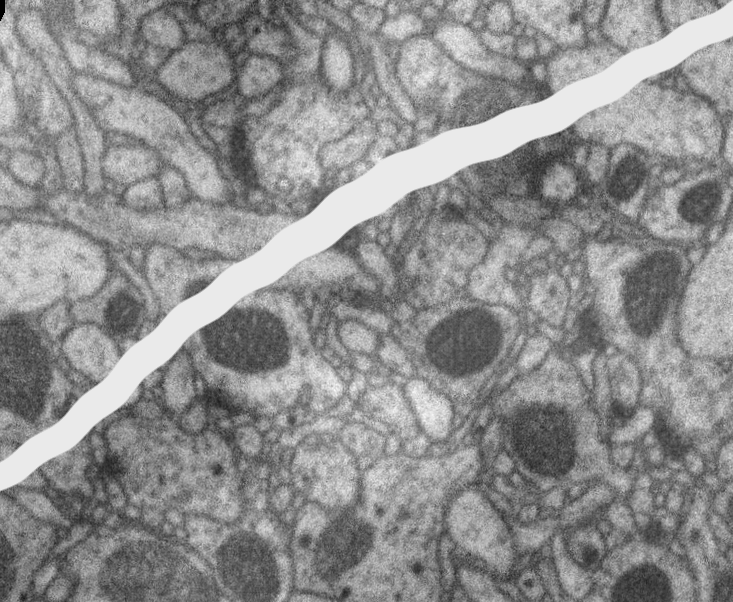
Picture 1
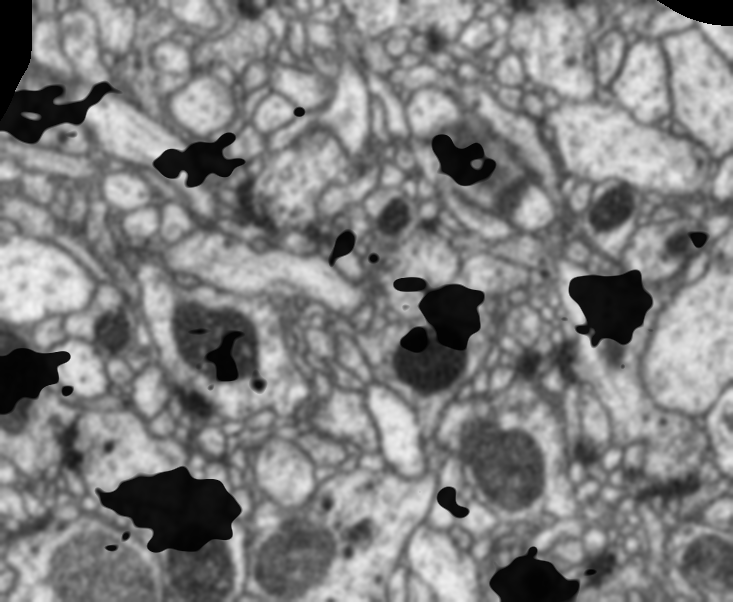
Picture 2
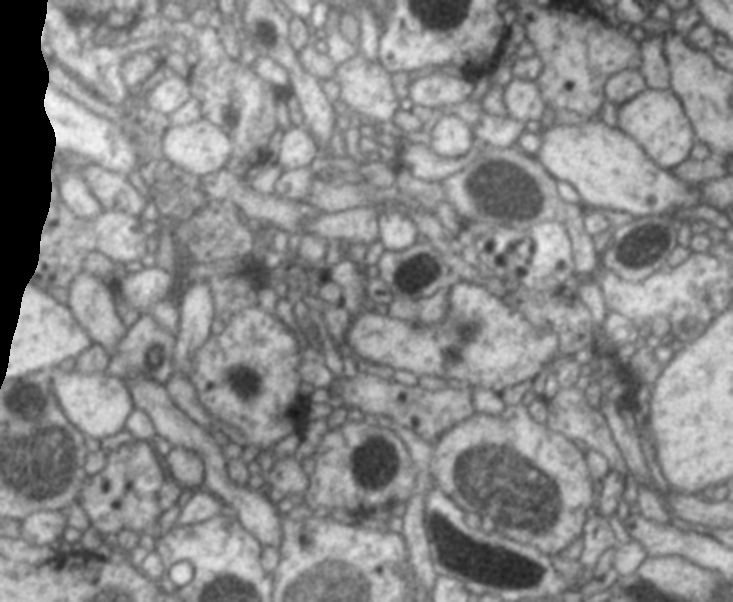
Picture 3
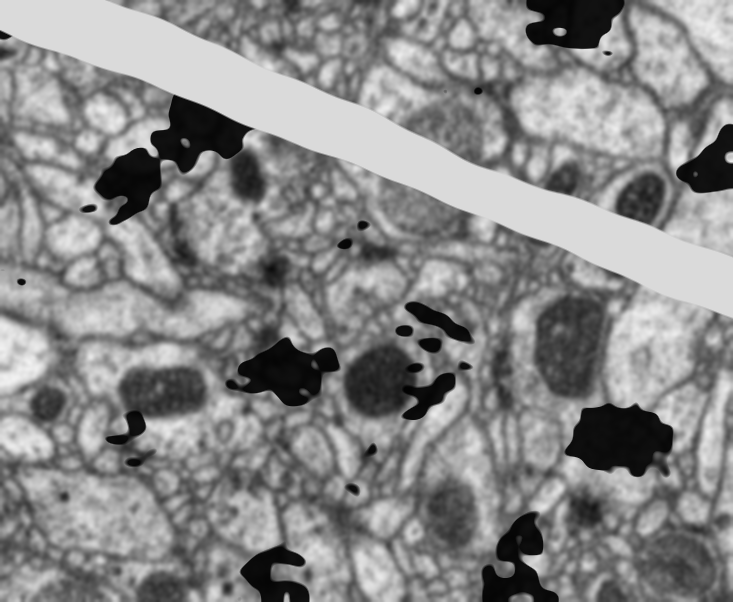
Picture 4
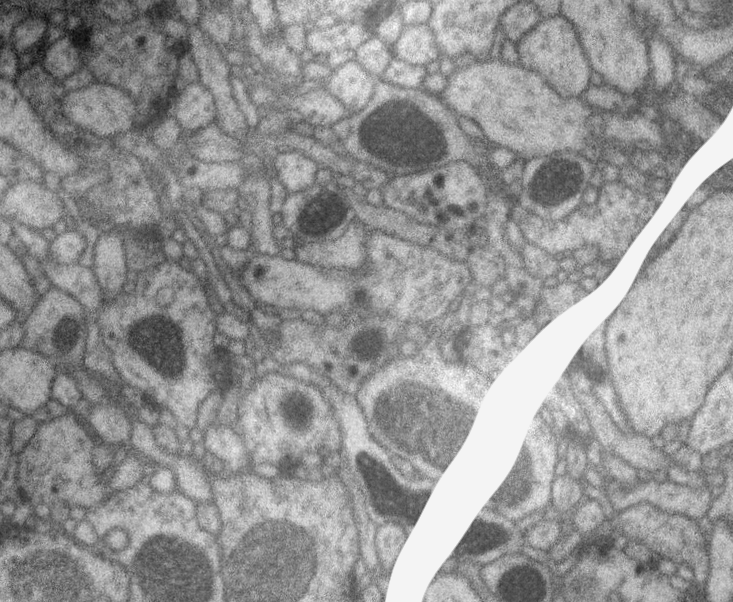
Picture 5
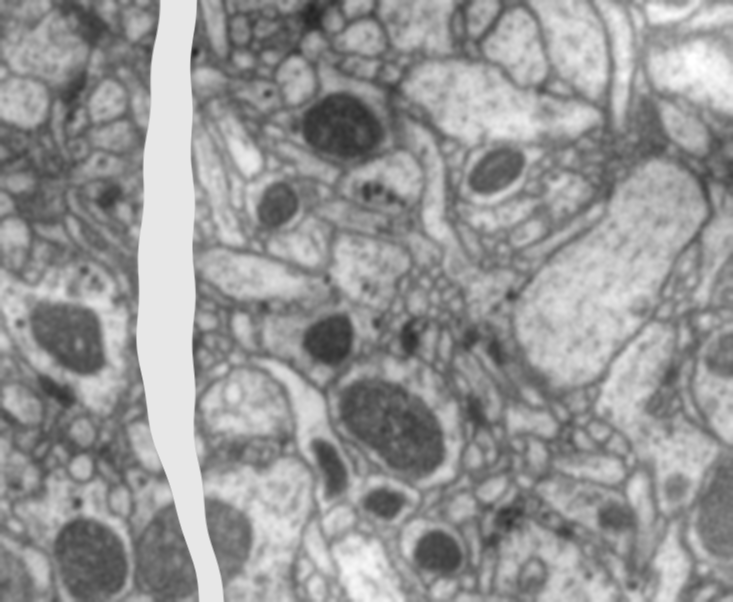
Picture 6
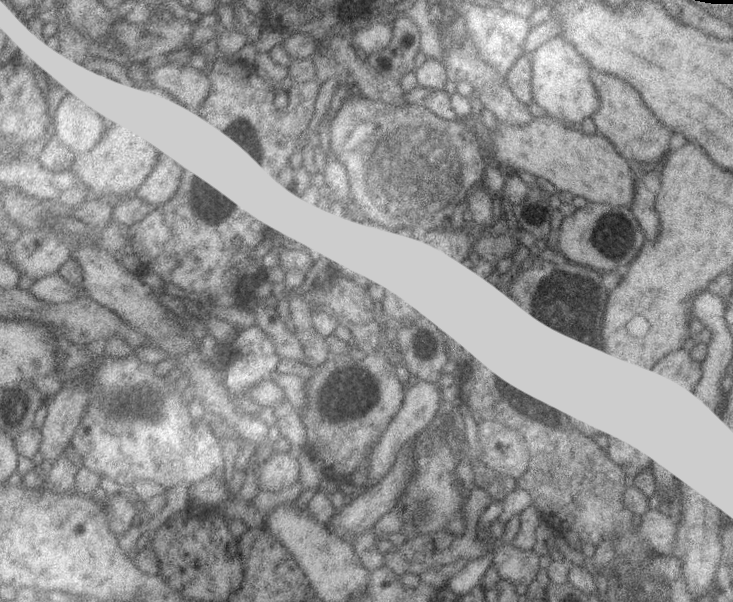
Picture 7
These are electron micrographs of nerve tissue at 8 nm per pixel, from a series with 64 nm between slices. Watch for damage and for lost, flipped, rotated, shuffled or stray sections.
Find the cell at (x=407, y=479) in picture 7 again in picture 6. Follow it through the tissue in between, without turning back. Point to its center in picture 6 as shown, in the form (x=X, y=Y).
(x=227, y=539)

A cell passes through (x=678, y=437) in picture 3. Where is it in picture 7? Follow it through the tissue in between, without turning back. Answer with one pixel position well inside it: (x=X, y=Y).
(x=706, y=224)

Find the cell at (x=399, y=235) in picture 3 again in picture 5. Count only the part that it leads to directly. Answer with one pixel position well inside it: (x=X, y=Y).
(x=296, y=170)

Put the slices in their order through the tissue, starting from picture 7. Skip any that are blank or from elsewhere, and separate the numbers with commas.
7, 4, 1, 2, 6, 5, 3

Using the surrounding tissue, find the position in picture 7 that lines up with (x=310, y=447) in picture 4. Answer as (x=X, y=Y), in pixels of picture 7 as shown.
(x=272, y=470)

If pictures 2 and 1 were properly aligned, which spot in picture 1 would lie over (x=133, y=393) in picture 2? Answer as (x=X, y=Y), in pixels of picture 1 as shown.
(x=167, y=395)

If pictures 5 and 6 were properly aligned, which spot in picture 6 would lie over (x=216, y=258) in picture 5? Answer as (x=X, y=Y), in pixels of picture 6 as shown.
(x=130, y=251)

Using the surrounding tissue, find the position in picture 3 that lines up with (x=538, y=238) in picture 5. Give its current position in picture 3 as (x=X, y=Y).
(x=618, y=301)

